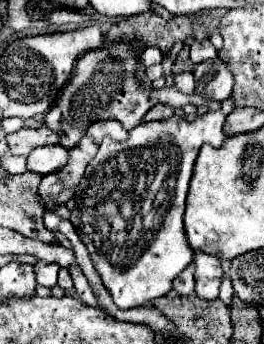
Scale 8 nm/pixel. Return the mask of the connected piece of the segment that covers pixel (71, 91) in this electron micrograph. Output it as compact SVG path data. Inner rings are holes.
M111 41L105 43L103 47L95 51L83 53L75 65L75 73L71 81L65 85L59 101L51 107L51 111L45 115L45 125L59 133L61 145L67 149L73 149L83 133L87 133L87 127L93 125L95 121L107 121L115 119L119 121L125 129L131 129L143 121L143 115L157 103L165 103L171 107L183 107L185 103L201 107L205 105L207 109L219 109L221 103L217 101L207 101L205 97L197 94L185 95L179 93L175 87L143 87L137 79L137 71L141 67L141 49L135 41Z

